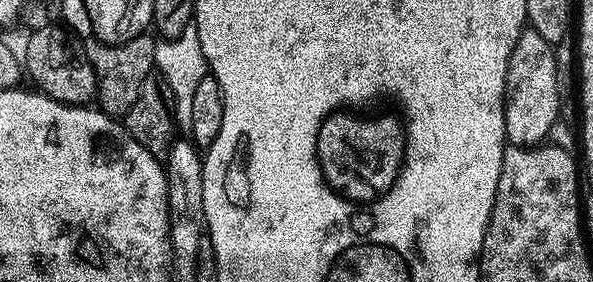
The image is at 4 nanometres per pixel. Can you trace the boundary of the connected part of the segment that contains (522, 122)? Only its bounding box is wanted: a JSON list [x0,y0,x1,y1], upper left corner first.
[506,30,559,148]

